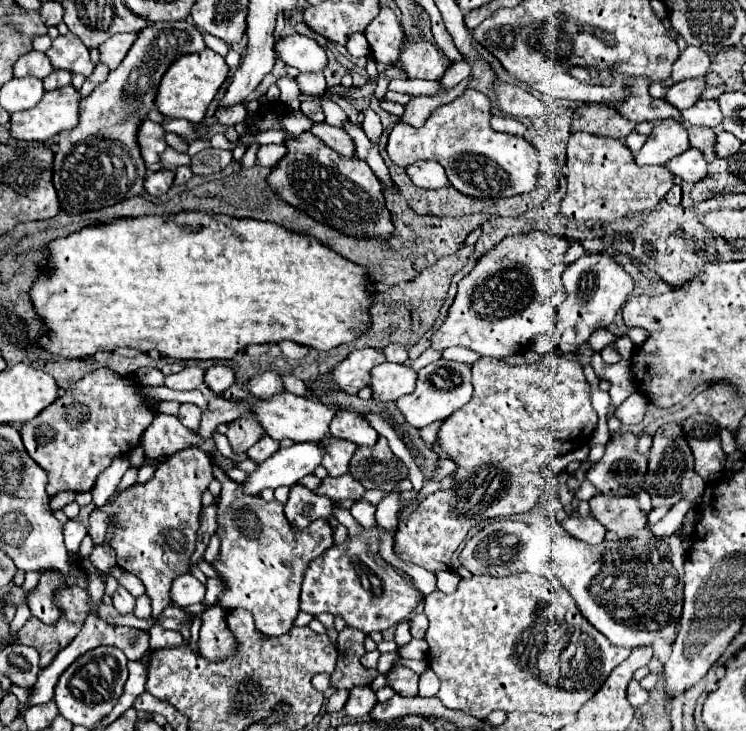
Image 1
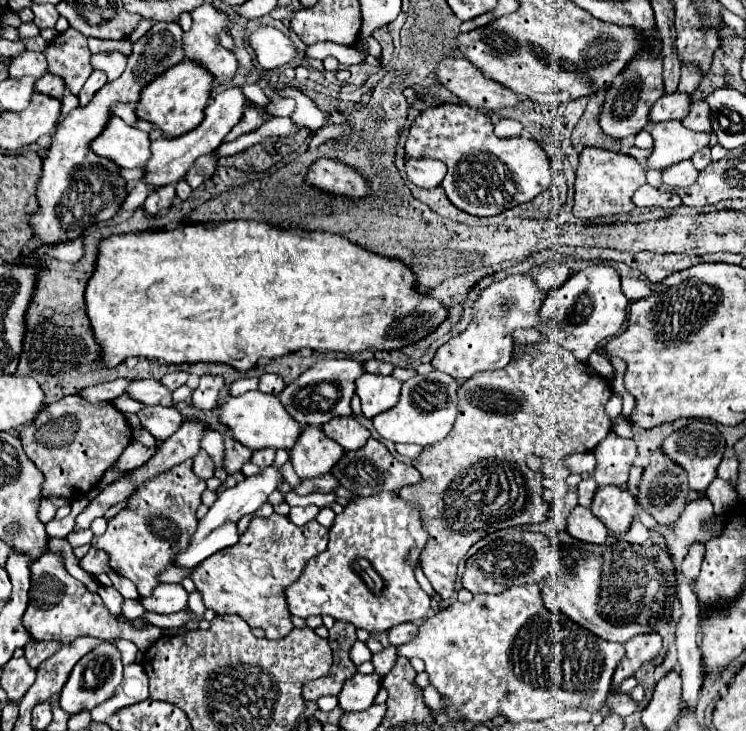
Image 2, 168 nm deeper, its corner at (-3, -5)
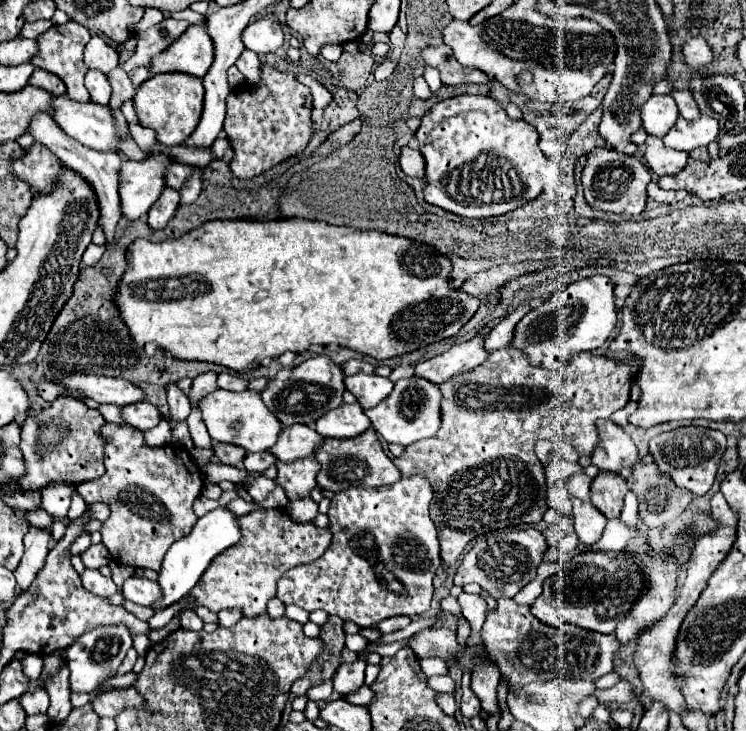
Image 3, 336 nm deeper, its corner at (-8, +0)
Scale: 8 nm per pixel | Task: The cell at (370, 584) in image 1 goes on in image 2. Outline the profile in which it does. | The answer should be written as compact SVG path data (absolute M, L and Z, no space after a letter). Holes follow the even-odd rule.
M381 491L371 497L357 497L349 501L349 505L335 515L335 521L329 529L327 551L313 557L303 569L301 577L285 591L289 613L303 619L309 615L331 615L333 619L353 623L357 629L365 629L369 633L381 633L399 623L423 619L429 611L431 599L419 587L415 579L415 567L419 565L419 555L427 541L429 533L423 529L419 505L403 501L397 493Z

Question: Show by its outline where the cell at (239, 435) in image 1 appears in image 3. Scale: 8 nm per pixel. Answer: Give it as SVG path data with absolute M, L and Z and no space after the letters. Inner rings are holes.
M216 442L214 444L214 454L216 458L222 462L222 464L228 464L228 466L240 466L244 456L246 456L246 450L244 448L238 448L234 444L222 444L222 442Z

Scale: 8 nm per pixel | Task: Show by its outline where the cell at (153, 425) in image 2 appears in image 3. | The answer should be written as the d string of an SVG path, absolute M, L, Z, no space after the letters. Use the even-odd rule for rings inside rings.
M136 402L122 410L122 418L128 424L132 424L134 428L140 428L144 432L144 430L158 426L162 420L162 414L160 414L158 406L154 406L152 402Z

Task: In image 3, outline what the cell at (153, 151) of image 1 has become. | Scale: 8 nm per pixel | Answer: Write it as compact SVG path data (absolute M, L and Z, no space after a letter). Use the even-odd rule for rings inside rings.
M54 98L54 120L62 130L78 140L80 144L98 150L98 152L120 152L122 136L116 134L116 120L110 114L110 106L94 104L94 102L76 102L70 98Z

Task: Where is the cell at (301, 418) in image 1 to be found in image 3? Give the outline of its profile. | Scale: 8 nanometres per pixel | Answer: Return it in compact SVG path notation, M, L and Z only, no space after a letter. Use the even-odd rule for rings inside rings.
M216 390L200 402L202 418L214 442L230 442L242 446L246 452L264 452L274 446L282 432L280 420L268 410L262 402L260 392L246 390L246 392L230 392L230 390Z

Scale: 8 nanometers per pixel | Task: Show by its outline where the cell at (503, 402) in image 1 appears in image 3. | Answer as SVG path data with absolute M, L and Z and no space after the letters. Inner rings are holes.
M502 348L490 354L486 364L458 374L442 384L442 428L436 436L414 442L398 458L392 458L402 476L424 476L434 490L430 516L436 524L440 538L440 568L434 576L434 588L442 588L446 582L446 570L454 566L464 552L466 544L492 530L540 522L546 508L546 476L540 462L536 462L534 444L538 440L552 440L566 436L566 442L580 450L582 456L590 456L598 446L598 418L610 418L612 412L624 408L630 400L630 382L634 366L612 362L592 352L580 352L564 368L564 372L544 370L530 364L530 358L518 348Z

